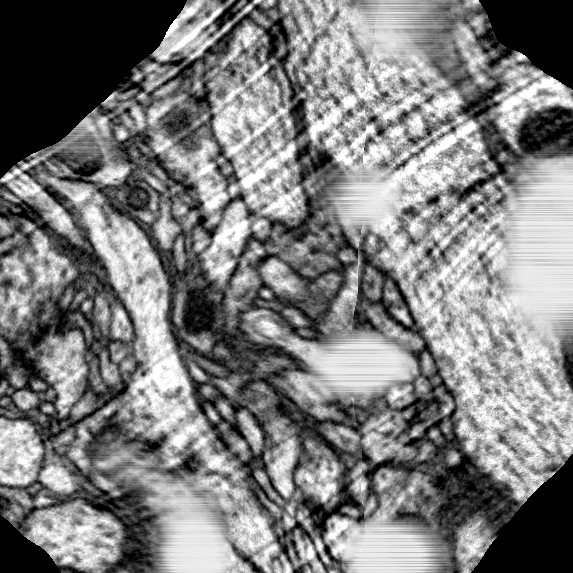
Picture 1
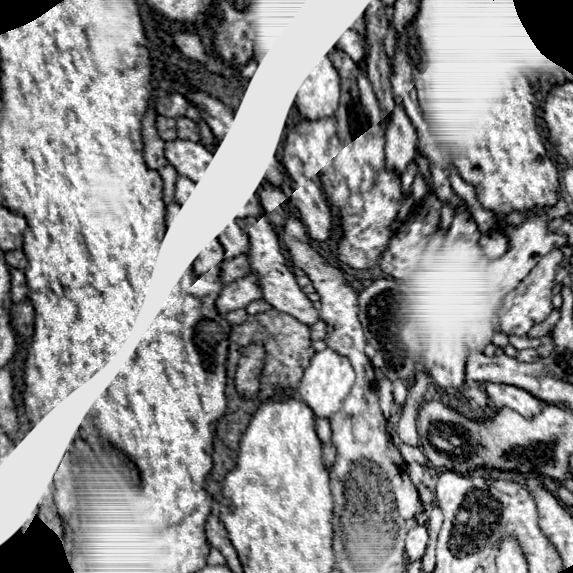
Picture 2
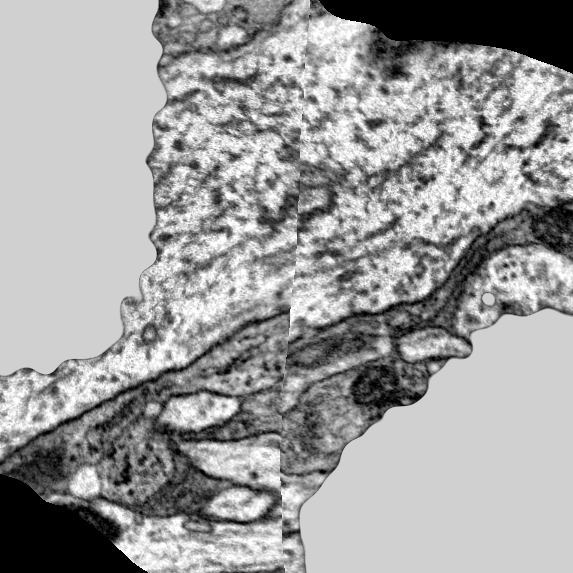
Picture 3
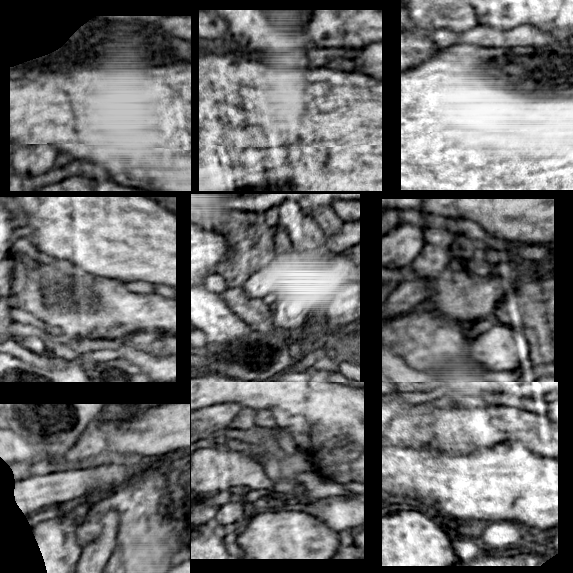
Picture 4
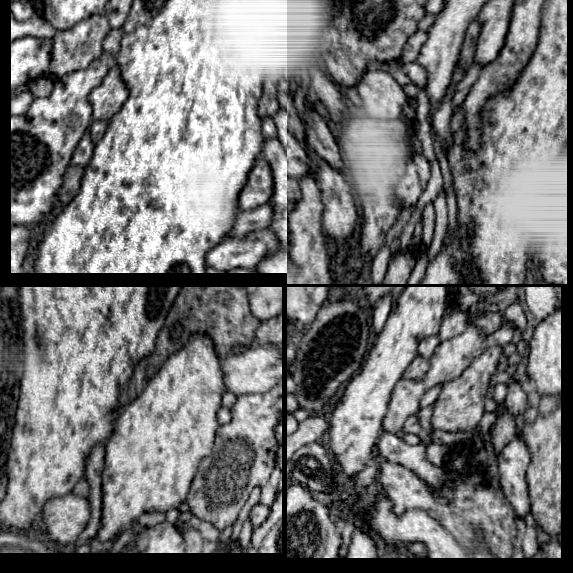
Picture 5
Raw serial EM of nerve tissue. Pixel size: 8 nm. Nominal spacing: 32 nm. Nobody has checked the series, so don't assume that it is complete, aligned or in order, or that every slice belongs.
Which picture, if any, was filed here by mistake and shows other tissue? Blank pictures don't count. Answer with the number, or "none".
3

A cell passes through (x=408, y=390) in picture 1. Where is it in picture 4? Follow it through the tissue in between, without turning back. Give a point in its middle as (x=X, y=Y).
(x=432, y=259)

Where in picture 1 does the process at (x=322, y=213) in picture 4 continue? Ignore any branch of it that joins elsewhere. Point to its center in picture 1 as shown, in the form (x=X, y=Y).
(x=370, y=290)

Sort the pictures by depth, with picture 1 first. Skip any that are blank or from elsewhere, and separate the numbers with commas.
1, 4, 5, 2

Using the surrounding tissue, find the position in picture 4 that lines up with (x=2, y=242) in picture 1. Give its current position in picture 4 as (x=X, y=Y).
(x=105, y=536)

